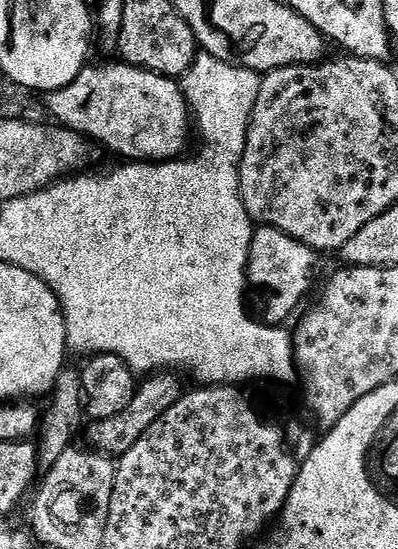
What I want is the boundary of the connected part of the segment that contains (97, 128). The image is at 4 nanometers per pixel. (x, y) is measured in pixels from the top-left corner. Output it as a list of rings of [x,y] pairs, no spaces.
[[[117,61],[118,63],[110,63],[107,67],[87,66],[86,70],[78,75],[76,81],[59,91],[49,92],[46,107],[55,115],[57,122],[63,127],[67,127],[69,131],[75,131],[86,136],[87,140],[99,143],[102,147],[107,147],[110,151],[115,151],[118,155],[123,155],[126,161],[141,161],[143,163],[168,163],[175,159],[183,158],[187,154],[186,146],[190,143],[190,131],[192,135],[192,108],[186,101],[186,94],[182,91],[182,84],[177,78],[168,75],[157,75],[151,71],[144,70],[143,67],[131,67],[125,61]]]

